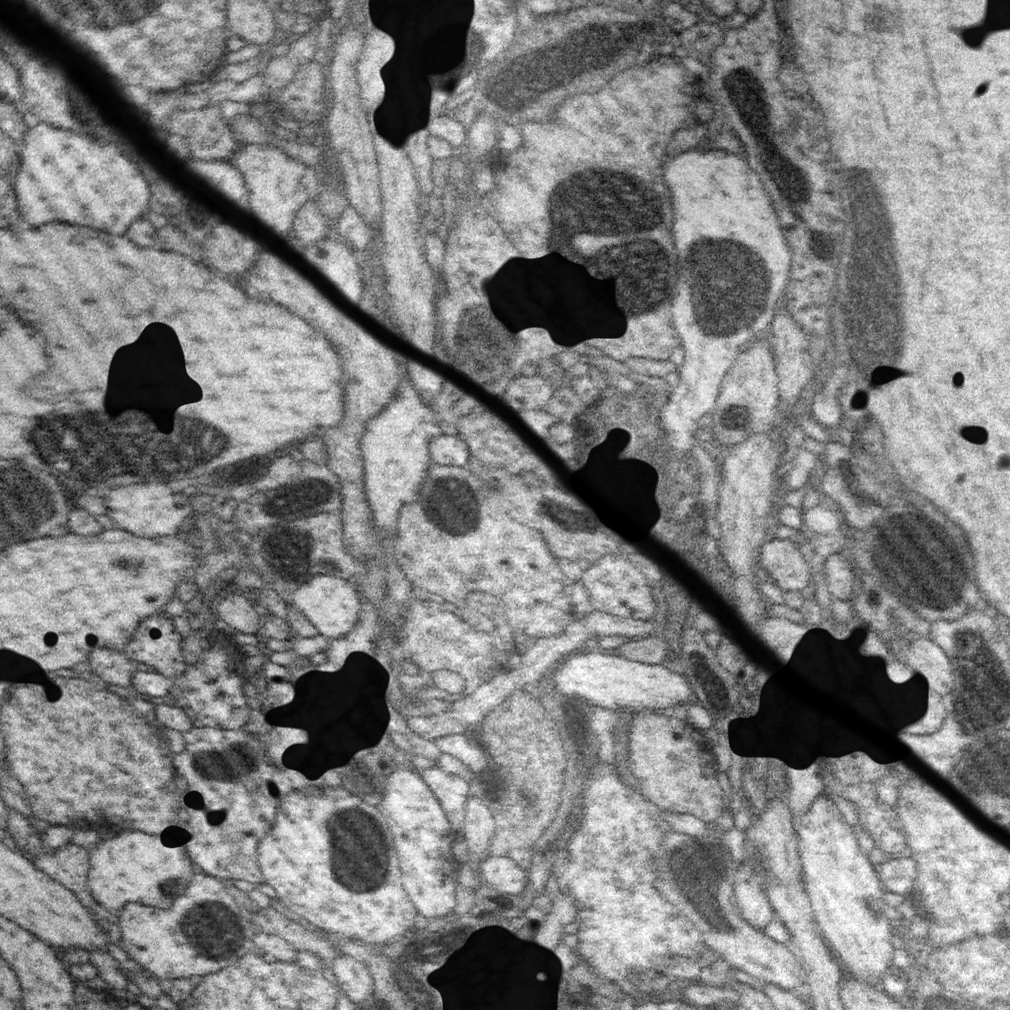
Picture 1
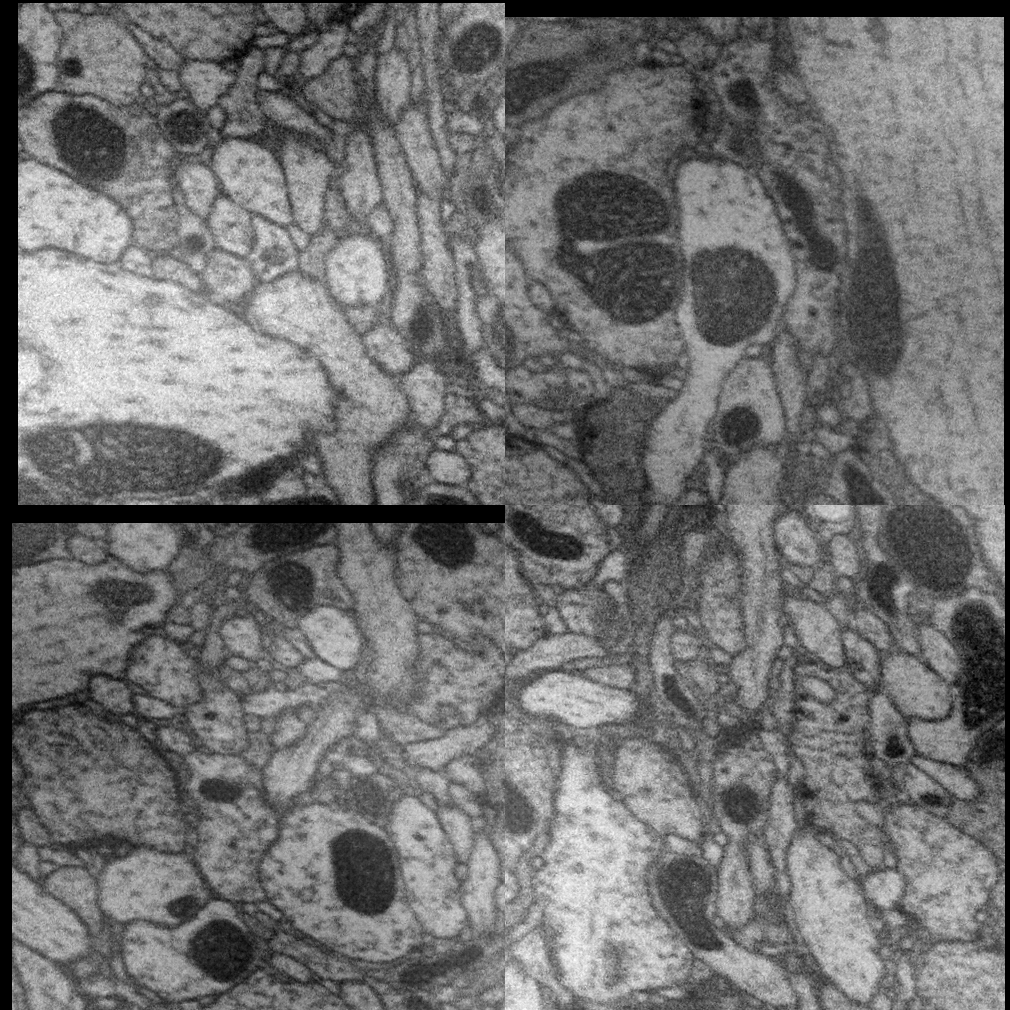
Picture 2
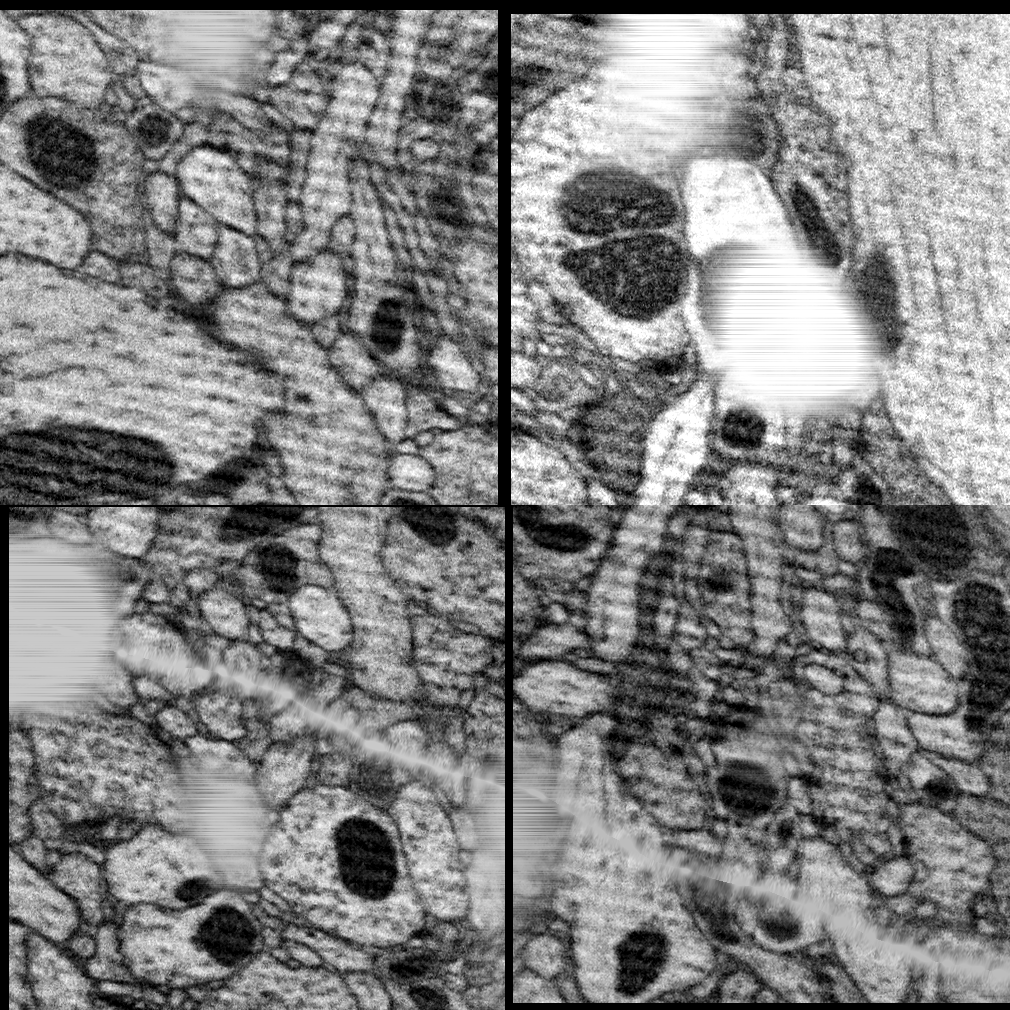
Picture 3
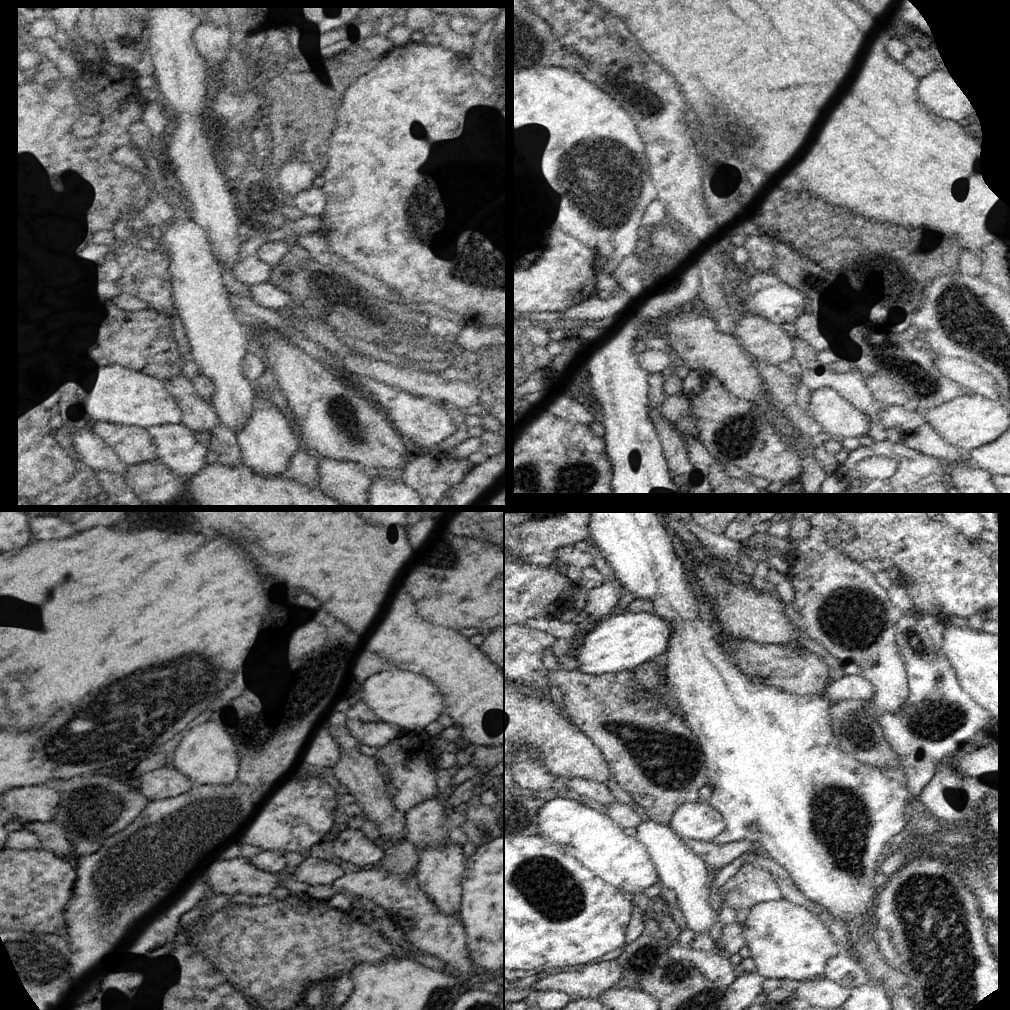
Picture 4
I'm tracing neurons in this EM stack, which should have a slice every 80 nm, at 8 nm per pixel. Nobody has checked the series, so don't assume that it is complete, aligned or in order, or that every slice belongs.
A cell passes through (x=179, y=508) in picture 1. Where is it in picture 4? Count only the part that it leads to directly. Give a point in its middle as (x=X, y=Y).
(x=207, y=754)

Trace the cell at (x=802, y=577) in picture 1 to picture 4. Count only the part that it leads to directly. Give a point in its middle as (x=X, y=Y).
(x=764, y=338)

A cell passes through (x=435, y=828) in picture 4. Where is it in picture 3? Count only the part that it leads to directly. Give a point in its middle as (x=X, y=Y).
(x=299, y=720)

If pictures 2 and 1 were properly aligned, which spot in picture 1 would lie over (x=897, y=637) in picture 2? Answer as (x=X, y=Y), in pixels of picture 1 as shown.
(x=890, y=654)

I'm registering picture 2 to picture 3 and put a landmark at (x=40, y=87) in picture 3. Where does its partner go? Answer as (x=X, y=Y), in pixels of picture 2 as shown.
(x=74, y=82)

